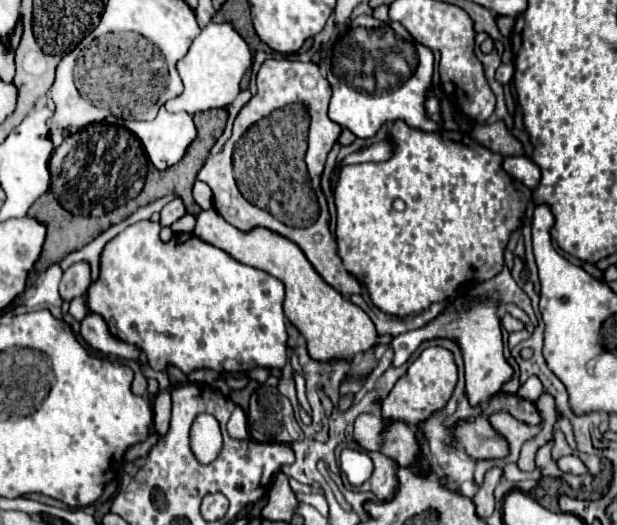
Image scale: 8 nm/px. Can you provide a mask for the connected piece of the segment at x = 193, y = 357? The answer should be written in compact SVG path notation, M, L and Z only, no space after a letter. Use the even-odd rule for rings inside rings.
M150 219L126 227L106 243L100 255L100 275L86 291L88 311L106 319L110 335L144 351L152 369L168 369L174 365L184 375L196 369L246 373L254 367L284 367L288 360L288 333L282 301L284 285L276 277L238 263L232 255L226 255L226 251L196 235L178 233L164 243L160 239L160 223ZM164 333L172 333L174 339L166 339Z

